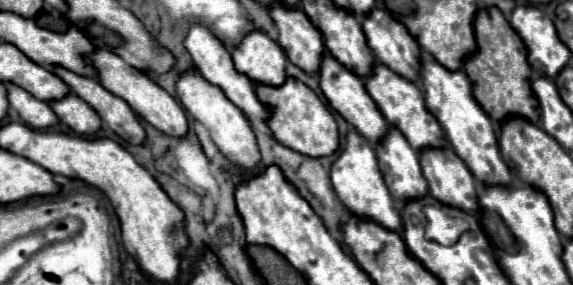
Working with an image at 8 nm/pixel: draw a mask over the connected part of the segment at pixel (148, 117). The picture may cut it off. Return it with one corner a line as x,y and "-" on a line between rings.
98,49
90,57
90,61
98,69
100,83
110,93
114,93
116,97
124,99
144,121
148,121
152,127
156,127
158,131
162,131
162,133
166,133
170,137
186,137
186,133
188,133
188,119
186,119
182,107
158,83
154,83
146,73
126,65
126,61
122,61
114,53
106,53
106,49

